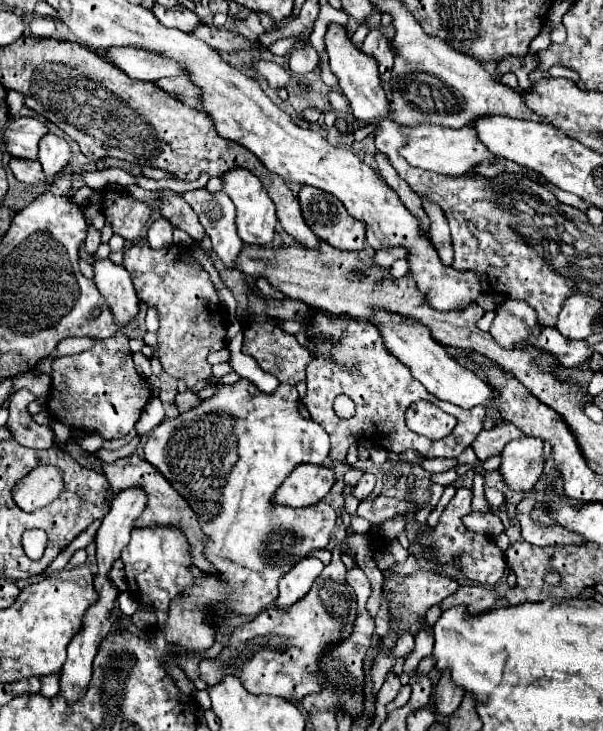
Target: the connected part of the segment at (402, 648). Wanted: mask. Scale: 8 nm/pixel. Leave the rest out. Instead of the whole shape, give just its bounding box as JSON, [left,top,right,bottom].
[391,635,415,657]

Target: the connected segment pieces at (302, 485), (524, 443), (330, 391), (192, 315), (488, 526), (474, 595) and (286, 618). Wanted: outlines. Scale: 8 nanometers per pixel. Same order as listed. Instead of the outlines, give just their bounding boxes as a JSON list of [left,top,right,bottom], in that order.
[[275,465,335,507],[499,437,543,491],[305,311,485,461],[123,239,227,387],[463,511,503,537],[443,585,499,613],[199,545,355,703]]

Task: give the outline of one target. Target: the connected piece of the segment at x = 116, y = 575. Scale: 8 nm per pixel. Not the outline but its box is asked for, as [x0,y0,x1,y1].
[109,559,128,592]

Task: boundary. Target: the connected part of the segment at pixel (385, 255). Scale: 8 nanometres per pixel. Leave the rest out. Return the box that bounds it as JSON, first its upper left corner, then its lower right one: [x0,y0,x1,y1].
[373,247,407,269]

